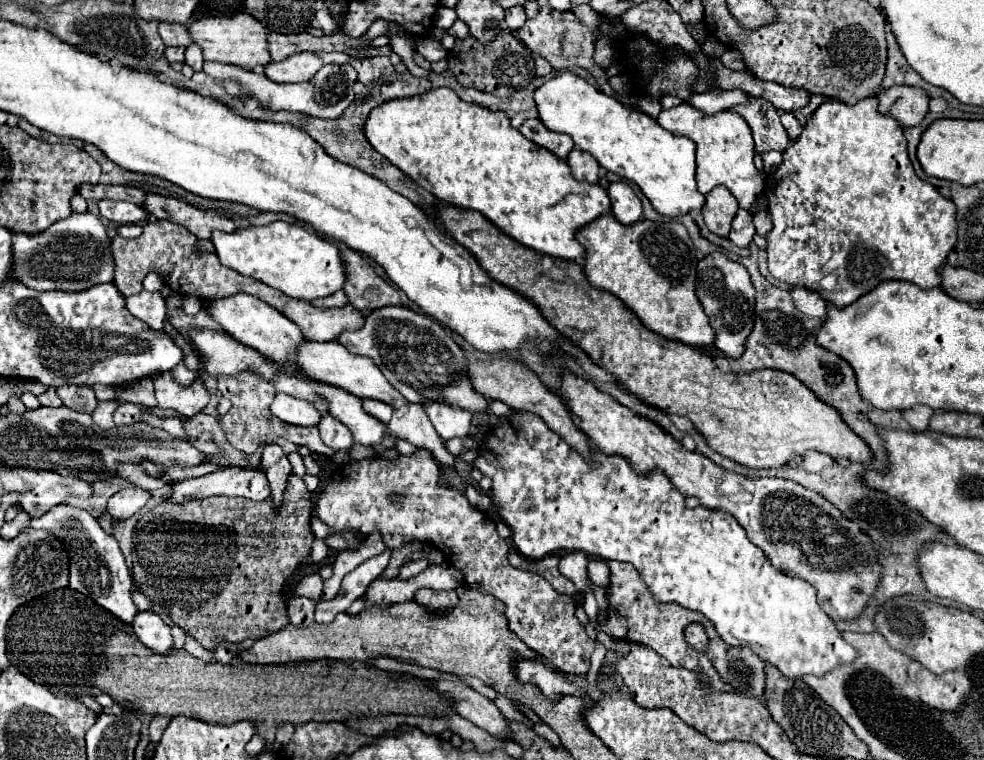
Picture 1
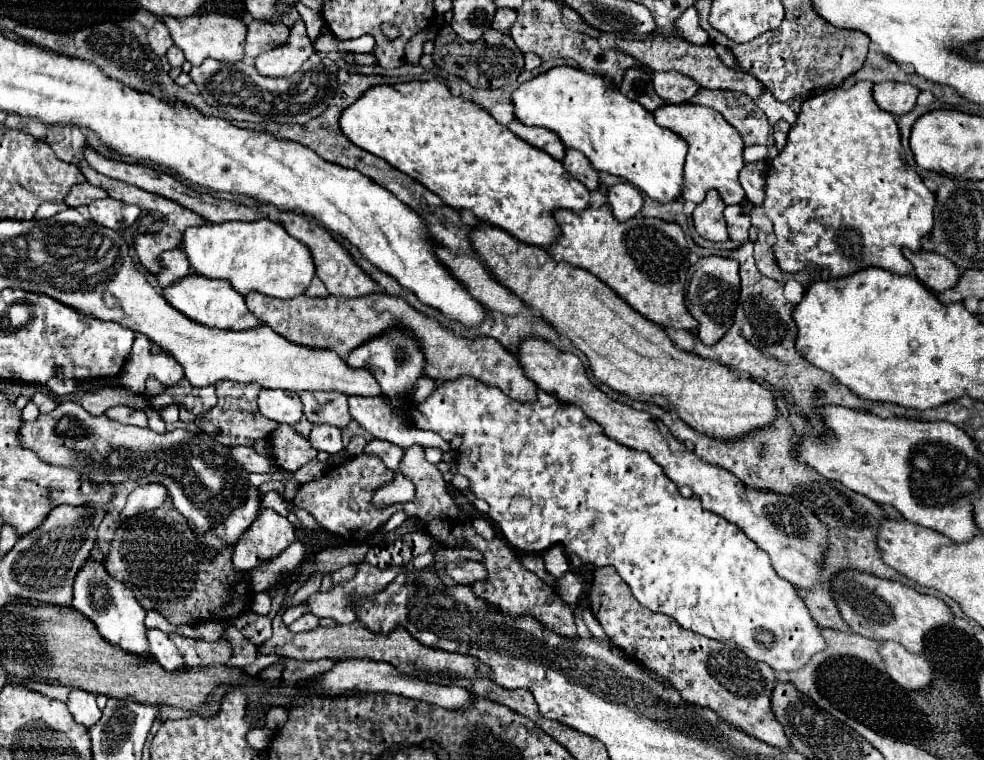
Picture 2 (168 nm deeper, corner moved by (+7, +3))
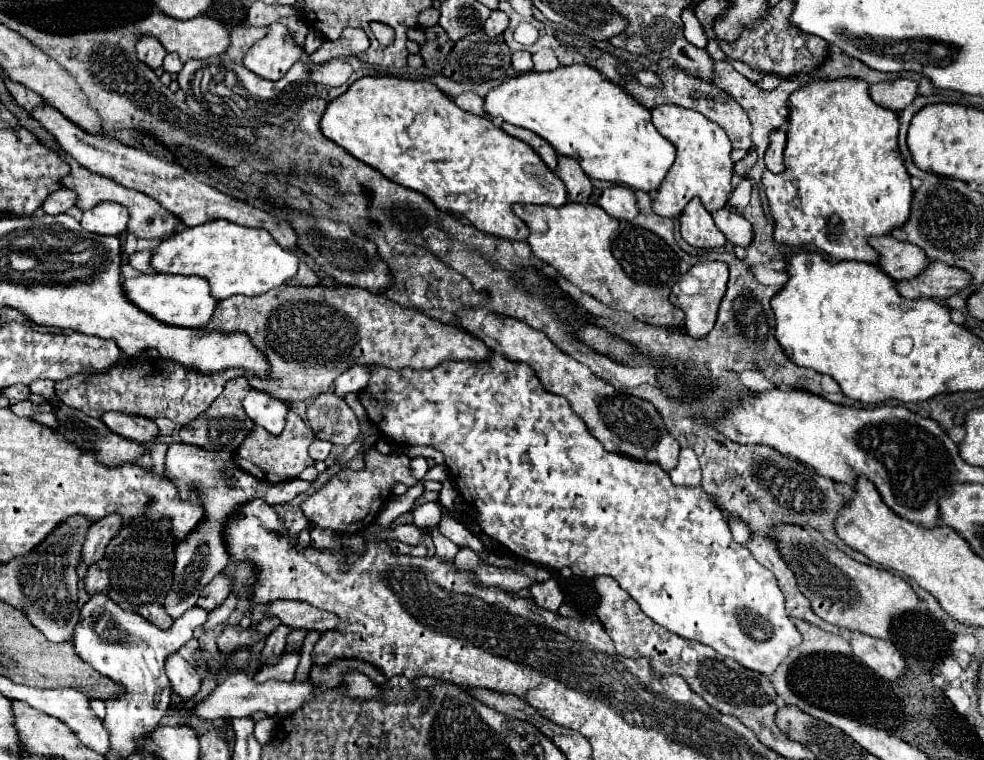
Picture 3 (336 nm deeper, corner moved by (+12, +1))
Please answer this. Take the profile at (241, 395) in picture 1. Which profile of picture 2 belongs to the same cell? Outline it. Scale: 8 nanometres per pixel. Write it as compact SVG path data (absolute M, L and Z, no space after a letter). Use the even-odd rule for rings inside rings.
M220 381L214 385L216 393L218 393L218 403L214 409L210 409L206 415L202 415L200 419L196 419L198 427L208 433L210 437L214 437L216 441L220 441L222 445L228 447L236 447L236 445L244 445L244 447L252 447L256 439L266 439L272 435L272 429L276 429L276 421L266 419L260 411L258 411L258 393L262 391L260 385L256 383L234 383L234 381Z

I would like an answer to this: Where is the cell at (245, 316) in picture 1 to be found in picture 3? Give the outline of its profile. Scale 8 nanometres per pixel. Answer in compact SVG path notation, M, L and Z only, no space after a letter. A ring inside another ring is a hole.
M139 275L133 279L123 279L123 293L135 307L143 309L153 319L173 325L197 329L211 321L217 301L209 293L209 283L201 277L183 277L183 275Z

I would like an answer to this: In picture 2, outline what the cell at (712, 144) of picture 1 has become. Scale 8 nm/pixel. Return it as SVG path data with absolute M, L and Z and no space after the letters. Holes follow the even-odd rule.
M692 103L662 105L654 111L654 119L660 127L672 129L690 145L684 165L682 199L700 203L710 189L716 189L726 205L740 205L744 201L746 193L738 181L738 173L744 167L744 159L742 159L744 143L738 129L734 129L728 121L724 121L724 117L714 109Z

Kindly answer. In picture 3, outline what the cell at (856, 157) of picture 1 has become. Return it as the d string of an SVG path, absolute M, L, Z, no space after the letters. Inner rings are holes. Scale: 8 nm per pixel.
M813 77L809 83L805 83L797 91L793 91L789 95L789 131L787 131L787 147L785 147L785 167L787 169L785 169L785 173L779 173L779 175L775 175L771 171L765 171L763 179L761 179L761 183L765 187L767 201L769 201L769 207L771 207L771 215L775 219L775 241L779 245L789 245L789 247L811 245L811 247L817 247L817 249L825 251L835 261L855 259L855 261L875 263L877 253L867 243L867 237L887 235L891 229L901 227L903 223L907 223L909 213L911 213L913 189L911 189L911 183L909 183L909 173L903 165L903 159L901 159L901 153L899 153L899 147L897 147L897 131L899 131L897 113L877 105L869 97L869 89L867 89L867 83L863 79L855 79L855 77L837 77L837 79Z

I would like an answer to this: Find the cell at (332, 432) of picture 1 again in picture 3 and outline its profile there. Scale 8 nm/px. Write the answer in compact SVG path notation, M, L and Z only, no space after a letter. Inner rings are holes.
M315 439L313 443L311 443L311 447L309 447L309 455L315 459L315 461L325 461L327 459L327 455L329 455L329 451L331 451L331 443L327 443L327 441L321 441L321 439Z

